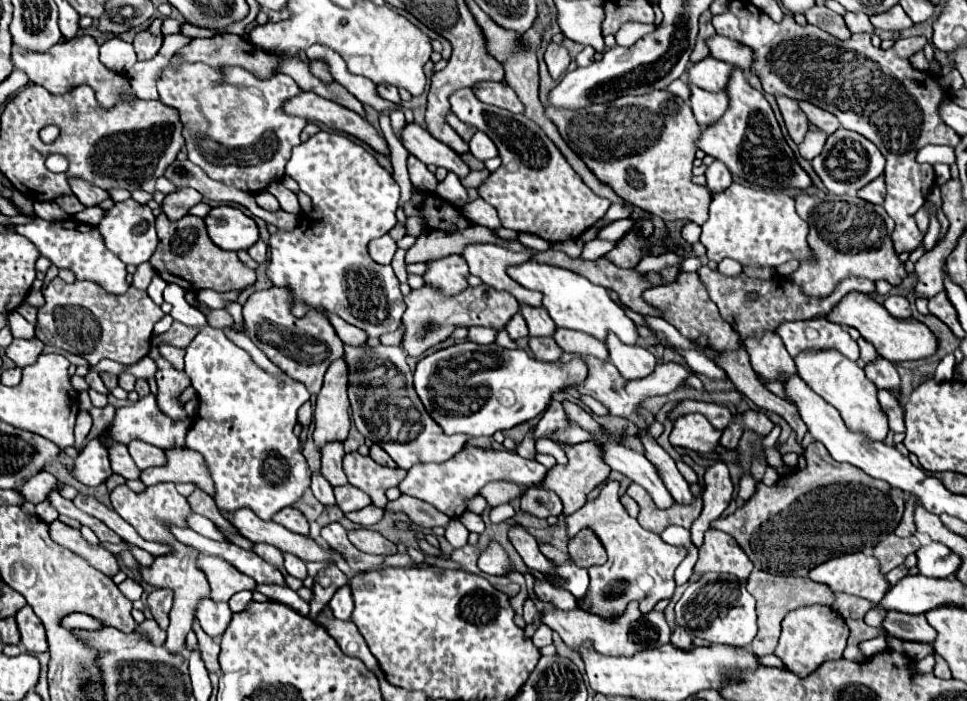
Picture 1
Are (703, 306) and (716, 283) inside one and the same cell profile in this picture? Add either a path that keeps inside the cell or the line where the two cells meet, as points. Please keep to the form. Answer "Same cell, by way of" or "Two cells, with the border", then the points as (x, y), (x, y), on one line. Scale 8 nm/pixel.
Two cells, with the border (697, 272), (701, 283), (706, 287), (711, 301), (718, 307), (721, 317), (731, 325), (733, 331), (739, 335), (742, 342)

